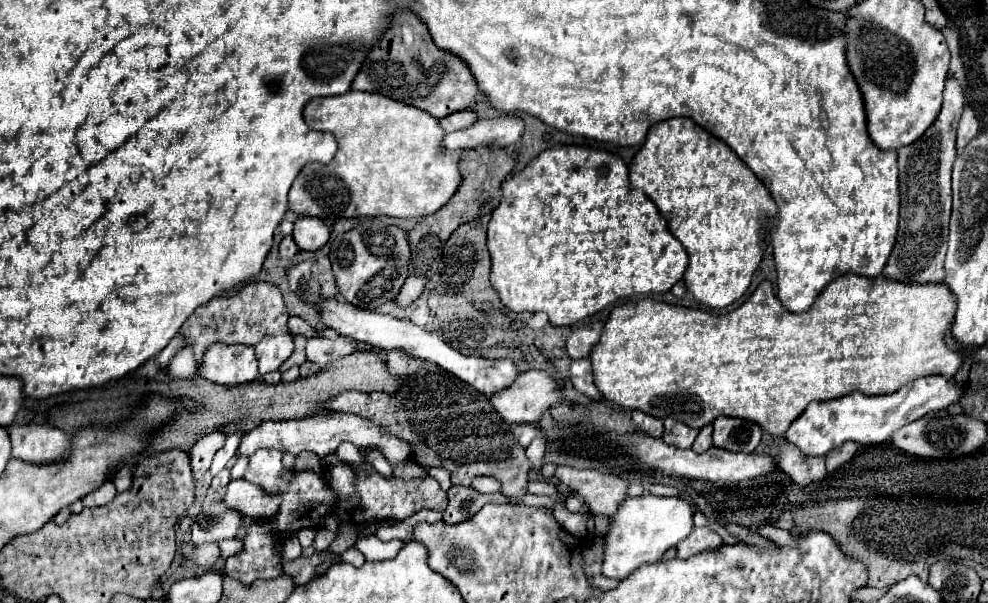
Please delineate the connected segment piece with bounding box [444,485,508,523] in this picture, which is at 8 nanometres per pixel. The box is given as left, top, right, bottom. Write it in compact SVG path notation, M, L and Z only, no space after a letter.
M452 485L448 489L448 507L444 511L446 523L462 523L470 517L474 517L486 503L506 503L508 499L502 493L496 495L482 495L472 487Z

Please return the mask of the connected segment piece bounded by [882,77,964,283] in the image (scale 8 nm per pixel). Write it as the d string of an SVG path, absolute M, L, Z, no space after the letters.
M950 77L944 87L944 103L938 121L914 145L898 149L900 181L900 229L896 245L882 271L884 277L906 283L938 283L944 281L946 233L952 209L950 173L956 159L956 129L964 109L964 91L960 83Z

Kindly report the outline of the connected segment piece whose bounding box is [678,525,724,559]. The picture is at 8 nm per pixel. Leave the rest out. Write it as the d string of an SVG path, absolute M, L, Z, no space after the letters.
M696 527L694 533L690 533L690 537L686 537L686 541L682 541L678 545L678 557L680 559L688 559L700 551L706 551L706 549L714 549L714 547L720 547L724 541L722 537L712 531L710 527Z

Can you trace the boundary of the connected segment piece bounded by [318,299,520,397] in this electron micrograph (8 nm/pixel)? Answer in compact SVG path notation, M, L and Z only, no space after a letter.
M330 299L326 303L320 303L318 309L322 311L322 321L324 325L332 327L338 333L350 335L356 341L364 341L370 343L374 347L382 347L382 349L402 349L414 357L426 359L430 363L440 365L442 369L454 373L458 379L466 381L468 385L472 385L474 389L478 389L480 393L484 393L486 397L492 397L504 389L508 389L516 379L518 379L518 367L510 361L510 359L482 359L482 357L466 357L458 351L454 351L452 347L448 347L442 337L434 331L426 331L410 321L400 321L396 317L390 315L380 315L380 313L370 313L370 311L358 311L354 309L350 303L346 301L338 301L338 299Z

